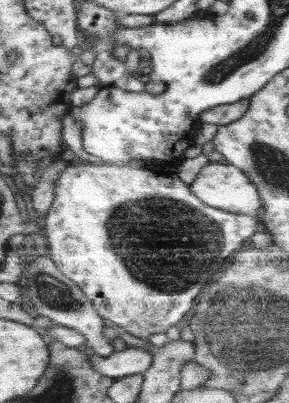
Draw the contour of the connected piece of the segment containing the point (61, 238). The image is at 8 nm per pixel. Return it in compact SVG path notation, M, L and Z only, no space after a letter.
M69 162L69 165L57 174L59 177L55 179L55 199L45 215L45 227L42 232L47 236L49 256L53 260L53 264L59 271L62 271L63 275L81 288L81 291L93 303L95 312L108 324L117 325L133 337L142 340L153 340L156 334L165 334L171 327L177 325L181 318L185 317L191 308L194 308L195 298L206 285L211 283L211 277L216 277L213 275L213 271L218 273L227 259L239 250L241 243L245 239L250 239L257 232L257 218L205 205L196 195L193 195L190 185L179 179L177 174L159 174L151 169L137 169L129 167L129 165L94 165L88 162L81 164Z

